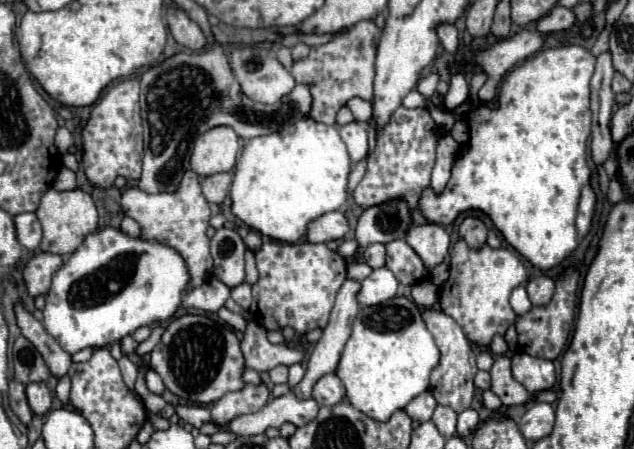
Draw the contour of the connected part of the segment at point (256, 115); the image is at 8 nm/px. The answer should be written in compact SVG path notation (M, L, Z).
M220 46L210 52L186 54L180 52L142 74L140 106L144 126L144 168L138 186L148 194L172 192L180 184L184 170L190 168L192 142L210 128L230 126L240 138L270 134L286 124L306 118L312 110L310 86L296 84L296 88L280 102L268 106L252 102L236 82L228 58Z

